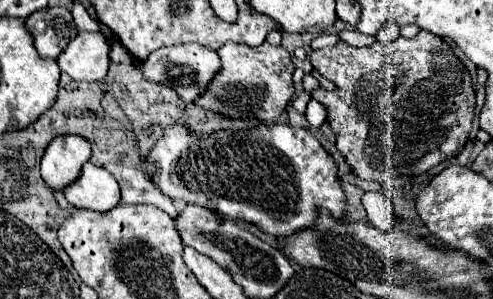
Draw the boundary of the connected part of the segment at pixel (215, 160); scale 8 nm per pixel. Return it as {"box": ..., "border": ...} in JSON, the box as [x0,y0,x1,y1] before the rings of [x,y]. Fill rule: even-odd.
{"box":[145,121,347,237],"border":[[[183,121],[171,123],[151,147],[145,171],[151,183],[171,201],[201,205],[227,219],[257,225],[263,233],[273,237],[289,237],[301,229],[313,227],[319,209],[329,209],[335,219],[343,219],[347,211],[347,197],[337,177],[337,161],[321,147],[309,129],[291,123],[263,123],[247,131],[215,131],[211,135],[197,135]],[[225,143],[235,143],[227,155]]]}

